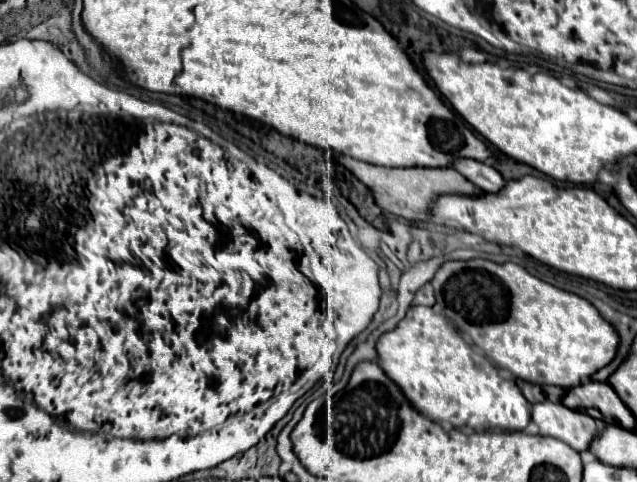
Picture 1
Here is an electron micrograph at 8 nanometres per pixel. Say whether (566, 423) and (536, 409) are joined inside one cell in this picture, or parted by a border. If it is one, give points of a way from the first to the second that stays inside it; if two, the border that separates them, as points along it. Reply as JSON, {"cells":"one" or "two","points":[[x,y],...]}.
{"cells":"one","points":[[558,413]]}

